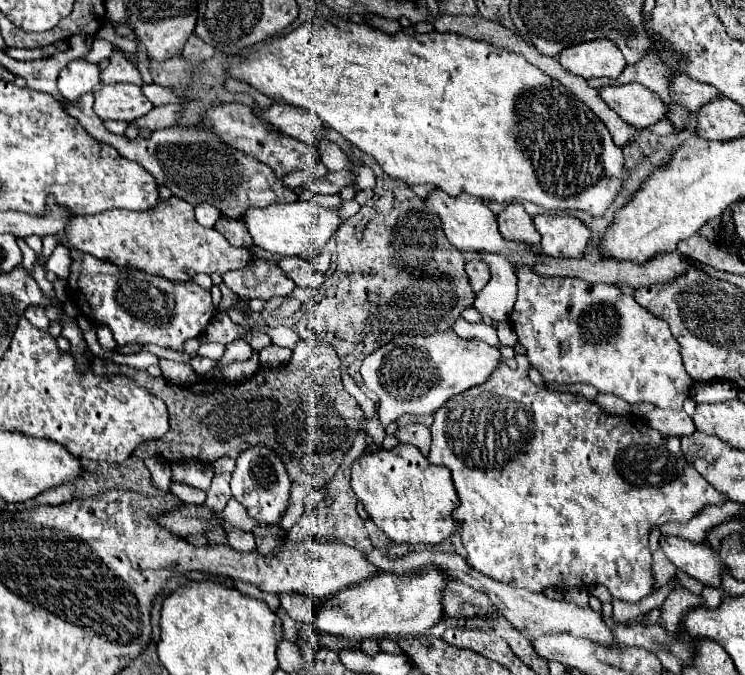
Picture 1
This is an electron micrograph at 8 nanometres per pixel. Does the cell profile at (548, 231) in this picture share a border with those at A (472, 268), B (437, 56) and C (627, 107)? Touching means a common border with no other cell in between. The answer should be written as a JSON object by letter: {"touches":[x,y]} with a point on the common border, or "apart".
{"A":"apart","B":{"touches":[557,212]},"C":"apart"}

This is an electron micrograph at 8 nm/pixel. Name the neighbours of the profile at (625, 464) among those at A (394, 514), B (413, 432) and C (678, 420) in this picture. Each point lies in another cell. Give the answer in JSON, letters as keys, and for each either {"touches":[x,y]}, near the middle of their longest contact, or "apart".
{"A":{"touches":[453,485]},"B":{"touches":[431,440]},"C":{"touches":[657,430]}}

